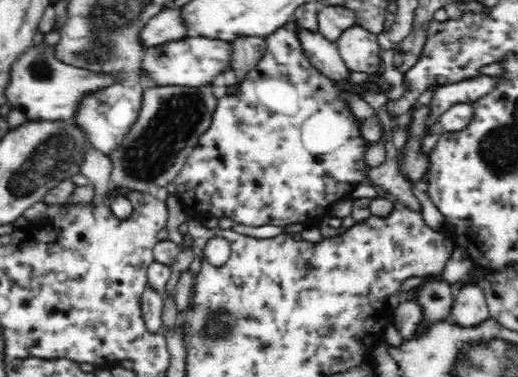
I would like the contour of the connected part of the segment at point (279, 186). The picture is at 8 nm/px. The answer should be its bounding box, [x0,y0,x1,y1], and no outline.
[174,20,385,228]

